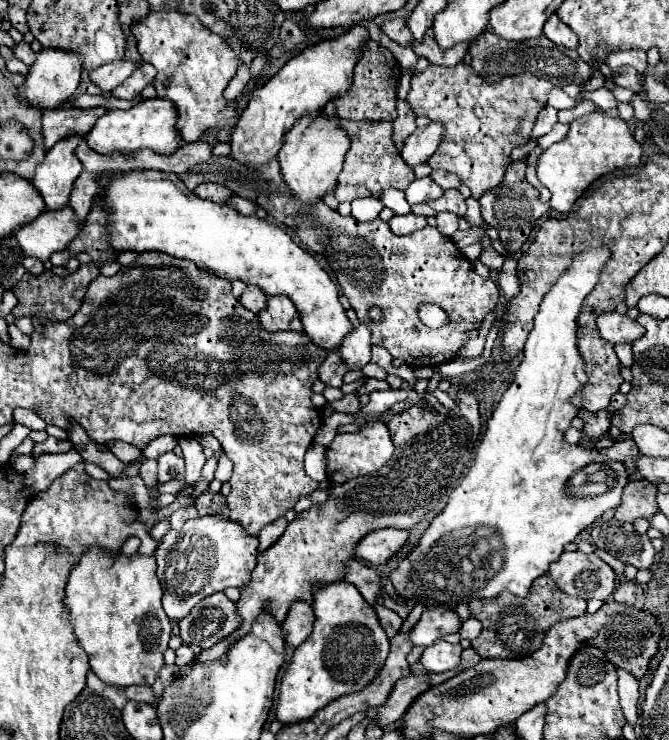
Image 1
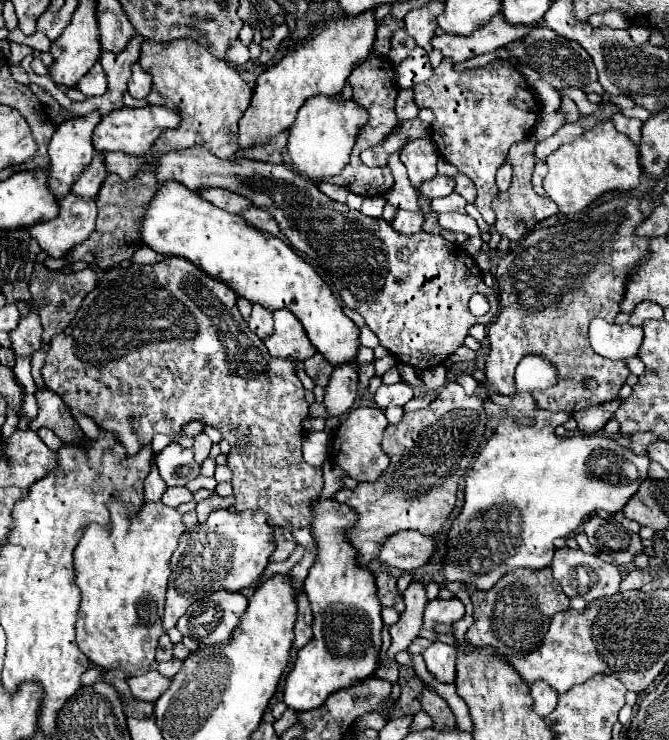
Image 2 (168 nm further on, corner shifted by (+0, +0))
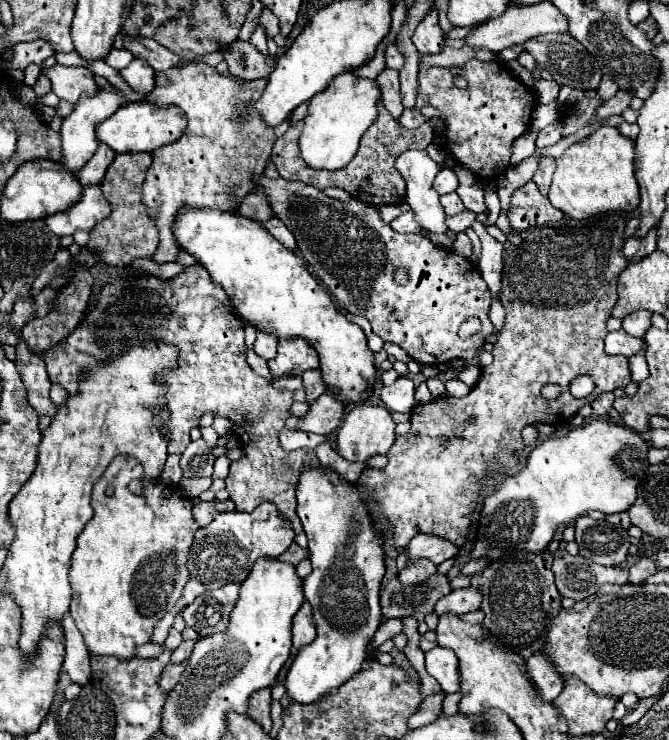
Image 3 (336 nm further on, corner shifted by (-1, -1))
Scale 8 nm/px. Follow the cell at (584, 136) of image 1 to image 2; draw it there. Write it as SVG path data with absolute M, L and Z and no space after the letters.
M603 120L593 128L585 130L573 142L559 146L547 156L549 172L543 180L543 188L549 198L553 198L563 214L581 212L599 194L609 190L633 190L639 186L641 166L639 148L629 136L615 130L611 120Z

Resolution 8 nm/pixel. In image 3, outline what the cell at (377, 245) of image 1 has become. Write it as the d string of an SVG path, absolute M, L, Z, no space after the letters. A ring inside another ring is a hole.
M266 175L258 177L258 189L268 195L268 201L276 217L294 233L298 241L298 251L310 265L312 273L326 285L326 289L336 297L336 303L354 315L364 315L372 331L384 341L400 345L414 361L424 365L442 365L452 359L470 361L478 355L478 349L492 337L494 327L488 319L490 313L490 291L480 271L468 259L462 259L452 249L442 249L432 245L424 235L400 235L388 223L382 221L374 205L366 205L358 199L336 201L326 197L320 189L304 185L300 181L286 179L268 179ZM406 267L410 281L404 287L394 283L394 271ZM468 317L478 317L482 321L482 331L470 339L460 339L458 329Z

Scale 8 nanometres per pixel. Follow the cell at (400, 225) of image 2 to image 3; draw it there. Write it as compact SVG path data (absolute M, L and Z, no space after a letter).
M406 211L406 213L398 215L398 217L390 223L390 227L392 227L394 231L398 231L398 233L418 233L418 231L422 231L422 227L420 227L418 221L414 219L414 213L412 213L412 211Z

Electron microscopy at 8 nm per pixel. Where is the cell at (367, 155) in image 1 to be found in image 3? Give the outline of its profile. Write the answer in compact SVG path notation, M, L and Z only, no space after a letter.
M404 109L402 117L400 117L400 123L402 123L406 129L416 129L416 127L420 127L424 121L426 121L426 117L424 117L418 109Z

